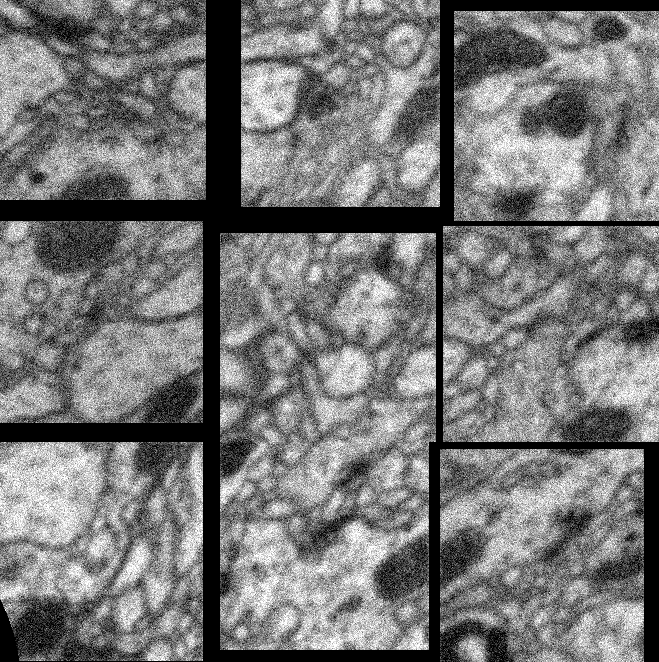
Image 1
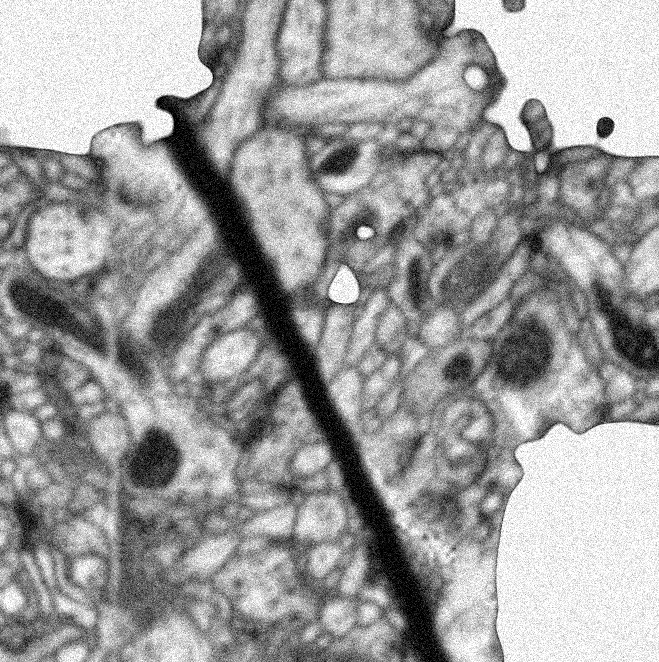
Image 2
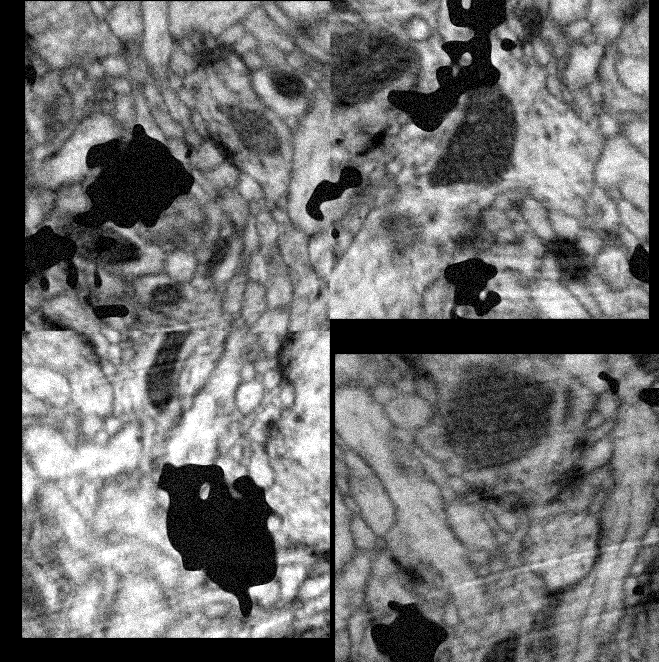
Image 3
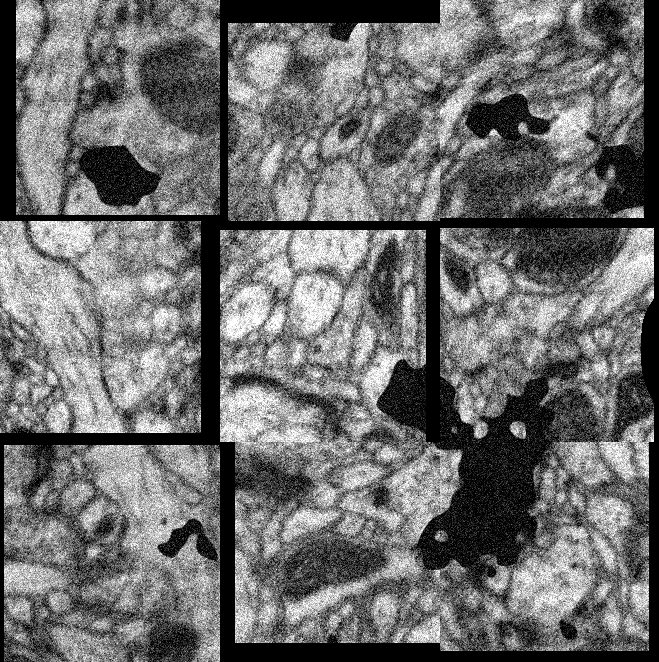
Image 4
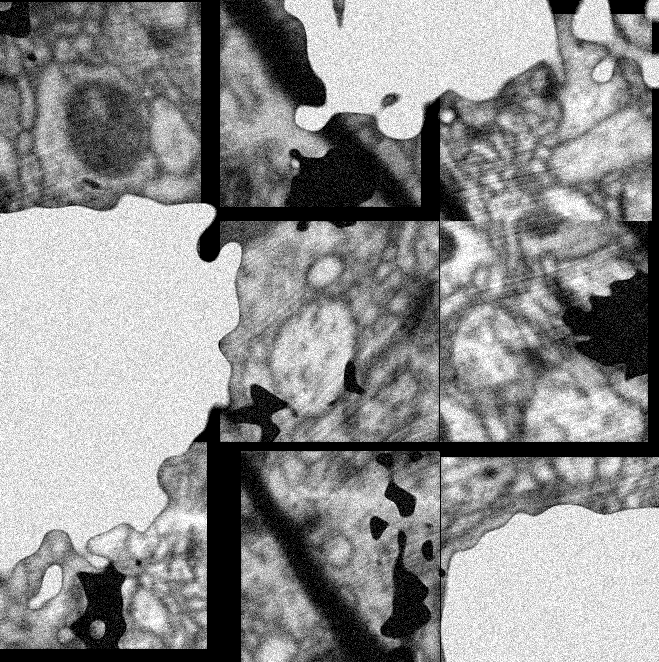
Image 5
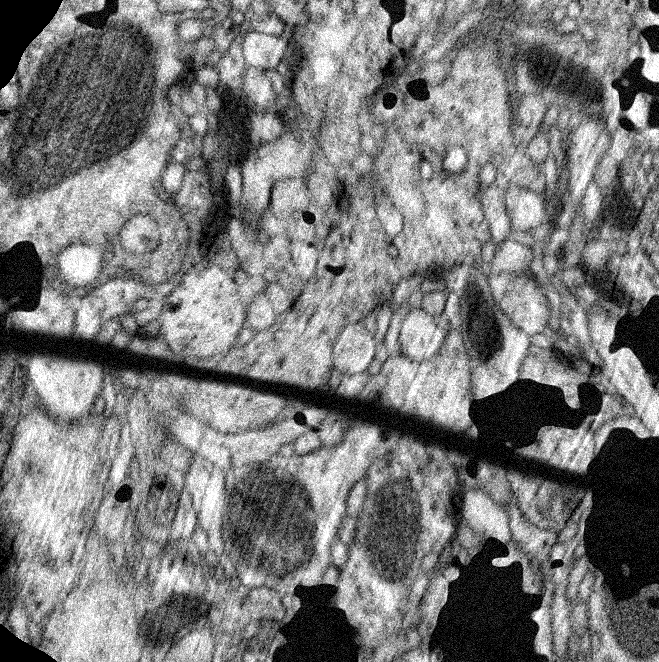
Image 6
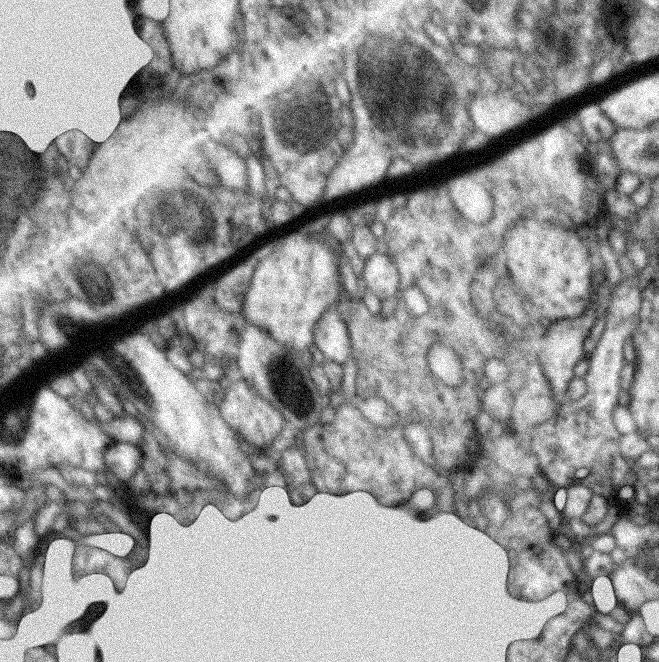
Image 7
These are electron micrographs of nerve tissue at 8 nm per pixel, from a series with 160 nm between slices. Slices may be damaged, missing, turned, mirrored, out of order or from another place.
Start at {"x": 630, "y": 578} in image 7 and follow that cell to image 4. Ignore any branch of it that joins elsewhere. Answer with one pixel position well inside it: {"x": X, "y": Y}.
{"x": 70, "y": 500}

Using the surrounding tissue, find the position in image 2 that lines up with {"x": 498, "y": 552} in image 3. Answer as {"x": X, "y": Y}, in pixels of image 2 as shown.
{"x": 148, "y": 259}

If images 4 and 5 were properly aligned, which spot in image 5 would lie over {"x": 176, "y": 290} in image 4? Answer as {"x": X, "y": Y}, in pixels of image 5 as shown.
{"x": 228, "y": 428}

